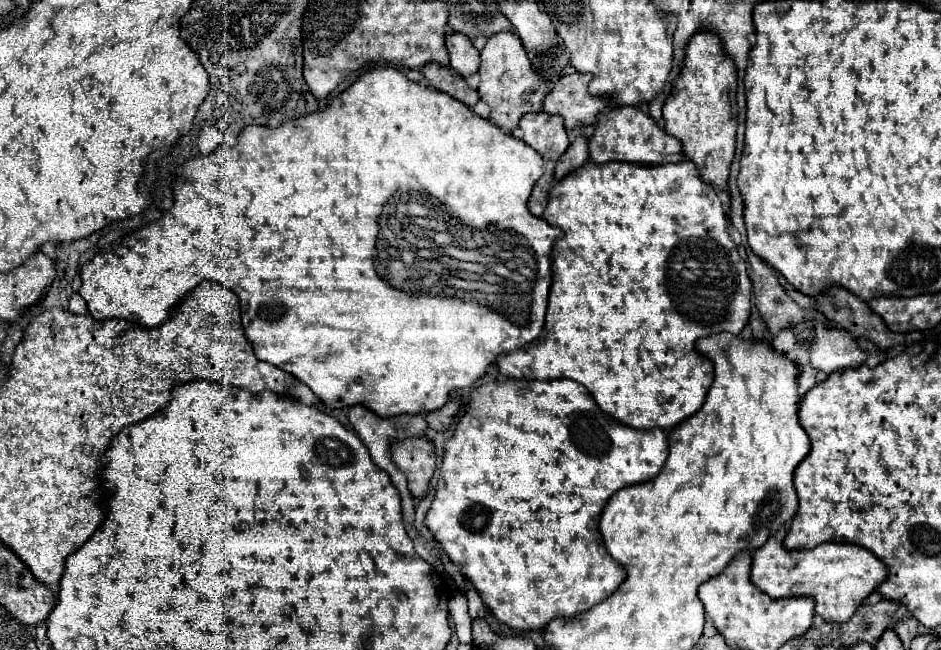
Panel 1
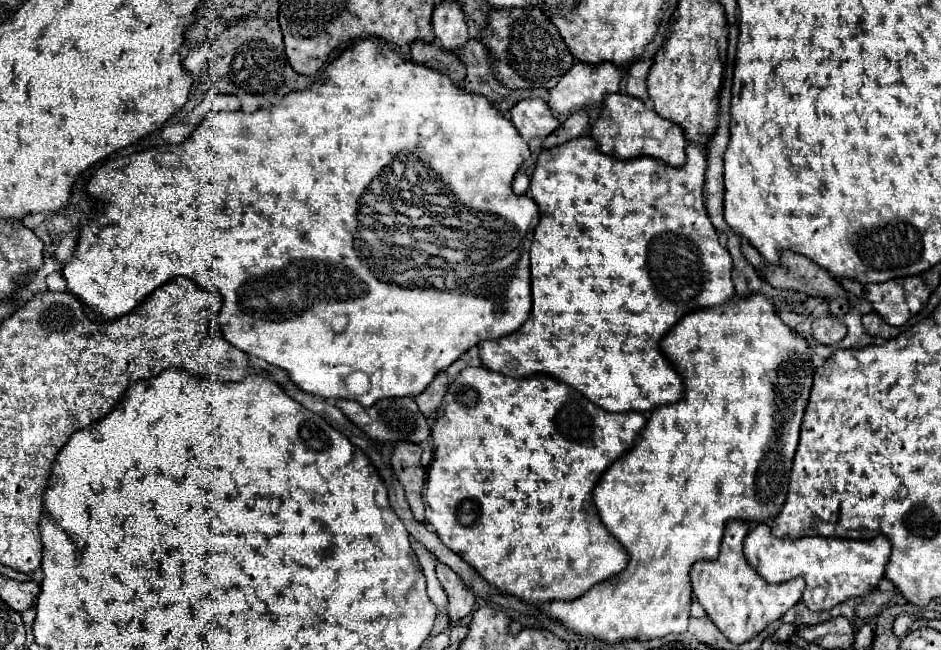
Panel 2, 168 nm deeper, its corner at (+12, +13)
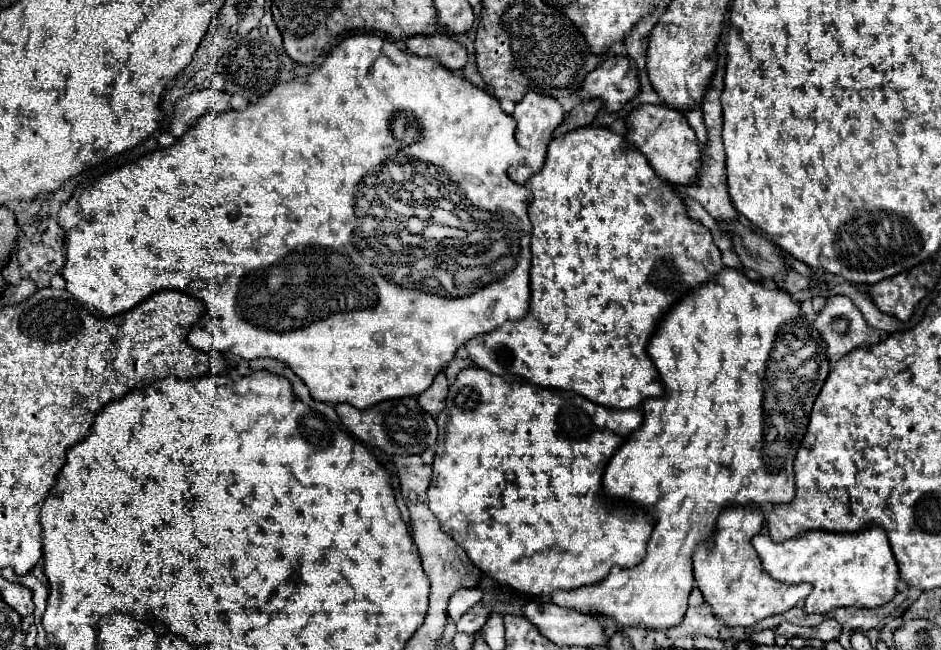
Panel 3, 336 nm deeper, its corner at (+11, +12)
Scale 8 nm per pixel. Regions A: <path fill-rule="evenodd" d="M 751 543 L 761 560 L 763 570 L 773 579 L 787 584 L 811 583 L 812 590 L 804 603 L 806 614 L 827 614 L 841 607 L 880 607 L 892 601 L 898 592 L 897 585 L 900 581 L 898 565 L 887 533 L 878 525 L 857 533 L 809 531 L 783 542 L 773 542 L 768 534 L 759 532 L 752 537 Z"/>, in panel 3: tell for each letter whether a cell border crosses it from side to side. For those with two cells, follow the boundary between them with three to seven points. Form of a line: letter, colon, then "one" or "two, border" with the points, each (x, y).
A: one

